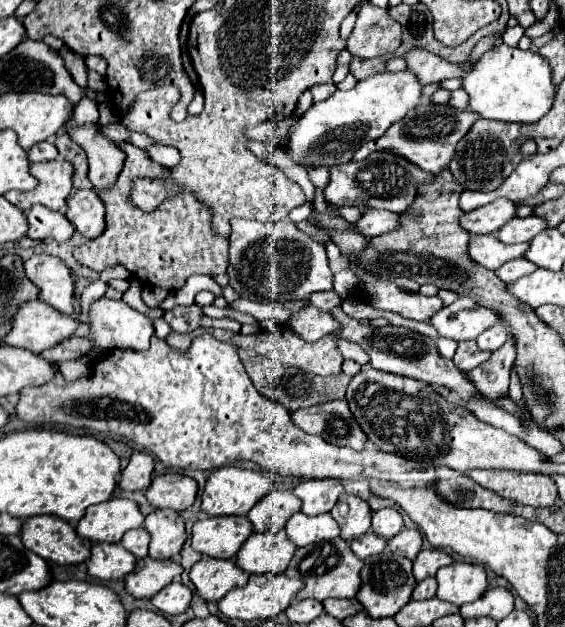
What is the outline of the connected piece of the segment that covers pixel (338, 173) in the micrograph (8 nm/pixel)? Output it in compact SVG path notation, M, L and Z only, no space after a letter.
M374 152L358 164L340 164L330 168L330 182L324 188L324 198L326 202L336 206L368 206L400 214L414 202L416 184L428 178L430 176L426 172L400 156L388 152Z

